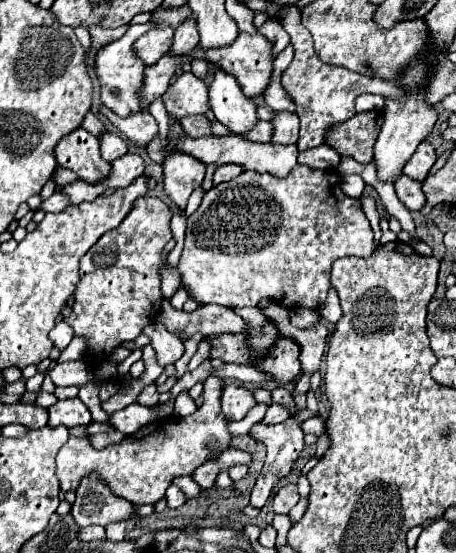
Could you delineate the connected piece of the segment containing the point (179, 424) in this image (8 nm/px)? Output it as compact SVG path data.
M211 375L203 386L203 405L193 415L153 421L141 427L137 433L125 437L119 445L97 451L85 437L69 437L69 441L57 453L57 477L61 481L61 489L77 489L79 481L87 473L97 471L101 479L115 491L115 495L125 497L135 505L157 503L175 477L193 475L193 471L205 461L219 457L231 447L233 435L227 429L229 421L222 414L220 406L224 384L219 377Z

